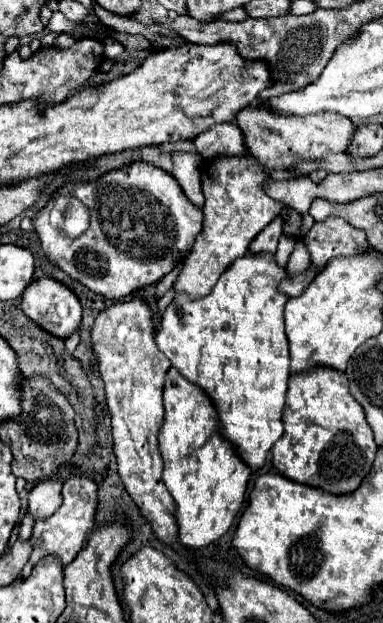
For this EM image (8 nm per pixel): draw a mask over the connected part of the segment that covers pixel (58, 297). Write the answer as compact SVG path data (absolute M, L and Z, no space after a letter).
M53 278L33 280L21 296L21 310L39 328L61 340L69 338L81 324L77 296Z

